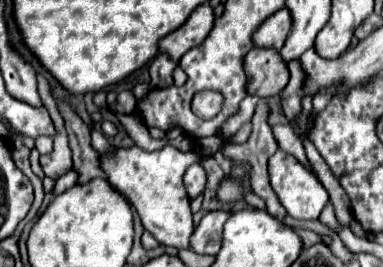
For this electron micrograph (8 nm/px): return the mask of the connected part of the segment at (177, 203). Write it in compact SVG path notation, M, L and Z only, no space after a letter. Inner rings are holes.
M138 146L132 148L114 148L108 154L100 154L100 168L108 176L108 182L122 192L128 202L140 214L144 228L164 246L174 248L188 248L188 238L194 232L192 212L190 212L190 198L182 184L184 170L198 162L194 152L180 152L174 146L164 146L162 150L142 150Z

